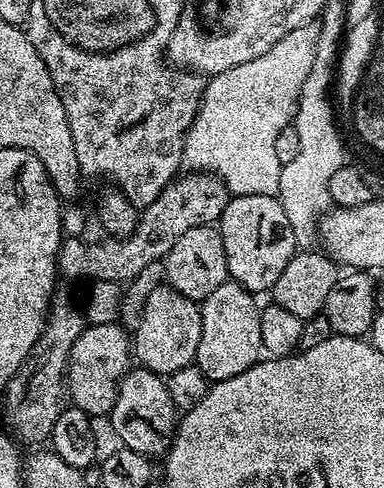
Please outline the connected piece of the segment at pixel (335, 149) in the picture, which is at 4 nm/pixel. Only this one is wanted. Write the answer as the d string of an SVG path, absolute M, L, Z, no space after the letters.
M324 42L317 44L314 67L310 67L310 75L306 75L306 83L302 83L300 98L296 104L294 124L298 131L298 155L294 155L290 163L280 167L278 199L286 211L286 219L290 219L290 227L294 227L296 244L304 251L313 248L318 237L320 219L333 208L330 179L334 171L338 171L338 167L346 163L344 141L340 138L339 127L336 126L337 110L330 96L334 89L337 54L336 47Z

